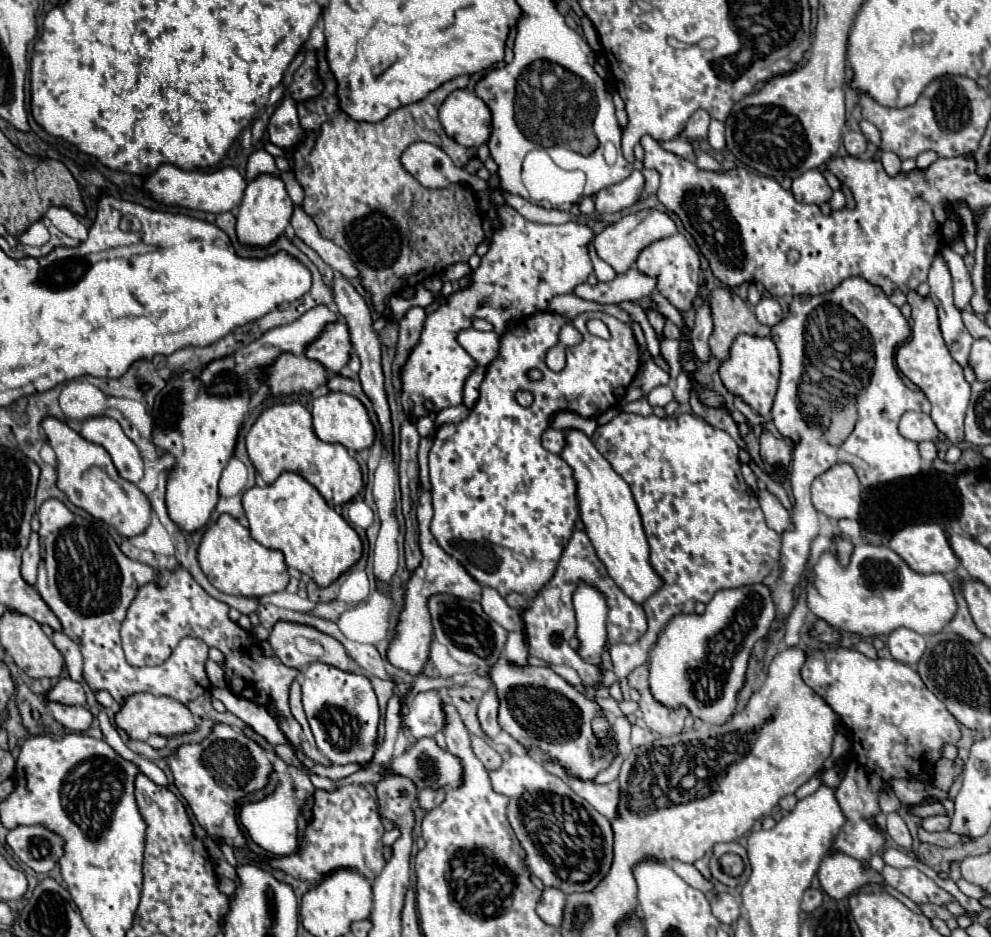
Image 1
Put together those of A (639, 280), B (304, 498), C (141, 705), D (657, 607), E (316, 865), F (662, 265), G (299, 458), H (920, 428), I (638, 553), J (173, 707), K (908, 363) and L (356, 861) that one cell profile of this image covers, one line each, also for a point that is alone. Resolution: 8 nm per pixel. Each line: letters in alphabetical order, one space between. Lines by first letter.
A
B
C J
D
E L
F
G
H
I
K

